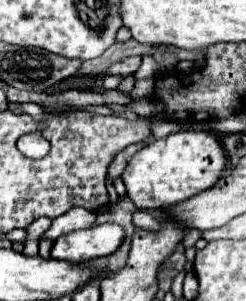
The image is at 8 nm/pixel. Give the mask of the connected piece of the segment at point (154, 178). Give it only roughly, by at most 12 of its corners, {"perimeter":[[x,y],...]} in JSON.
{"perimeter":[[214,134],[152,140],[122,180],[158,210],[212,188],[226,168]]}

